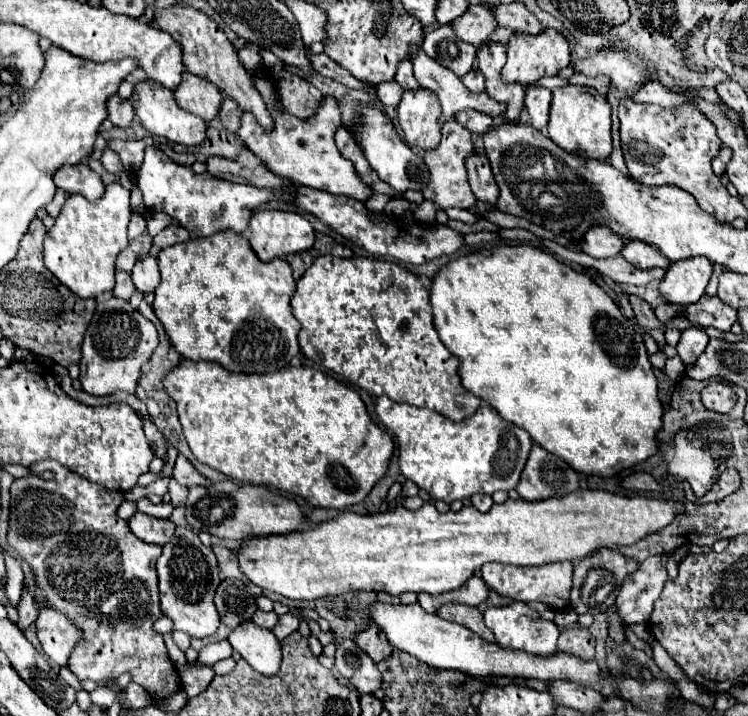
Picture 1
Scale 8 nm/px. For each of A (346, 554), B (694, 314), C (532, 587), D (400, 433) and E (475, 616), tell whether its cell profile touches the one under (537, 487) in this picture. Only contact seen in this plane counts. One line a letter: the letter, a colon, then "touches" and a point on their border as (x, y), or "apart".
A: touches (548, 498)
B: apart
C: apart
D: touches (524, 466)
E: apart

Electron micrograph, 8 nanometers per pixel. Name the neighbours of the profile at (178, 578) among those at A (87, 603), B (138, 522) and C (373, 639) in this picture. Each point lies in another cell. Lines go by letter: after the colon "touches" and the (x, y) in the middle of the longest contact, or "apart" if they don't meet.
A: touches (158, 580)
B: touches (171, 537)
C: apart

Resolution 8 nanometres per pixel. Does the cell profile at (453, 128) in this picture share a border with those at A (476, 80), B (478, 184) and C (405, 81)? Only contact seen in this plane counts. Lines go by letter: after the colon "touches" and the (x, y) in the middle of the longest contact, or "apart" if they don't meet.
A: apart
B: touches (467, 177)
C: apart

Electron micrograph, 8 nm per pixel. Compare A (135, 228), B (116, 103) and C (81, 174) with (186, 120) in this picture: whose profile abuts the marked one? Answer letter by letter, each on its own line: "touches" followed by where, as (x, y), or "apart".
A: apart
B: touches (132, 107)
C: apart

